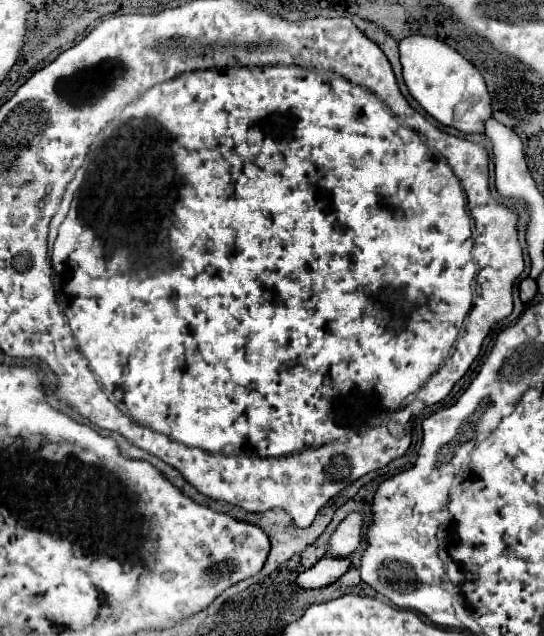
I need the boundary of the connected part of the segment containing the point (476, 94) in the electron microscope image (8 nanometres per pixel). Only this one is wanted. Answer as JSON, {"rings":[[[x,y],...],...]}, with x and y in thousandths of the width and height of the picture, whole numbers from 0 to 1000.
{"rings":[[[750,57],[735,66],[735,97],[754,148],[794,186],[853,211],[890,208],[890,192],[904,182],[904,151],[886,116],[849,85],[805,60]]]}

